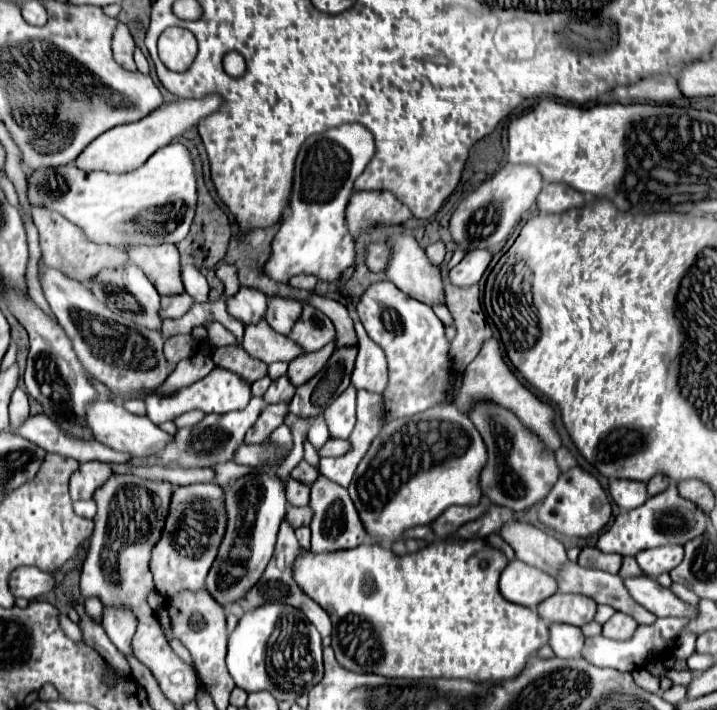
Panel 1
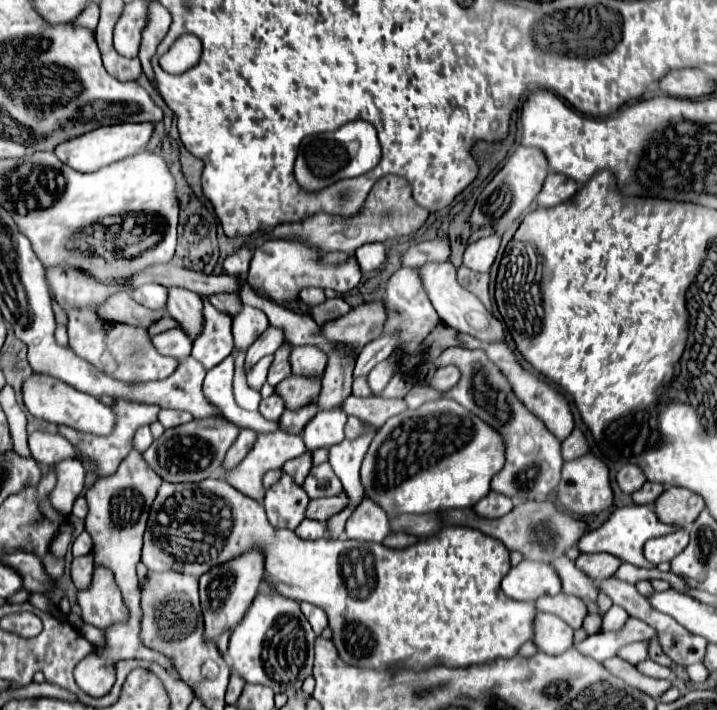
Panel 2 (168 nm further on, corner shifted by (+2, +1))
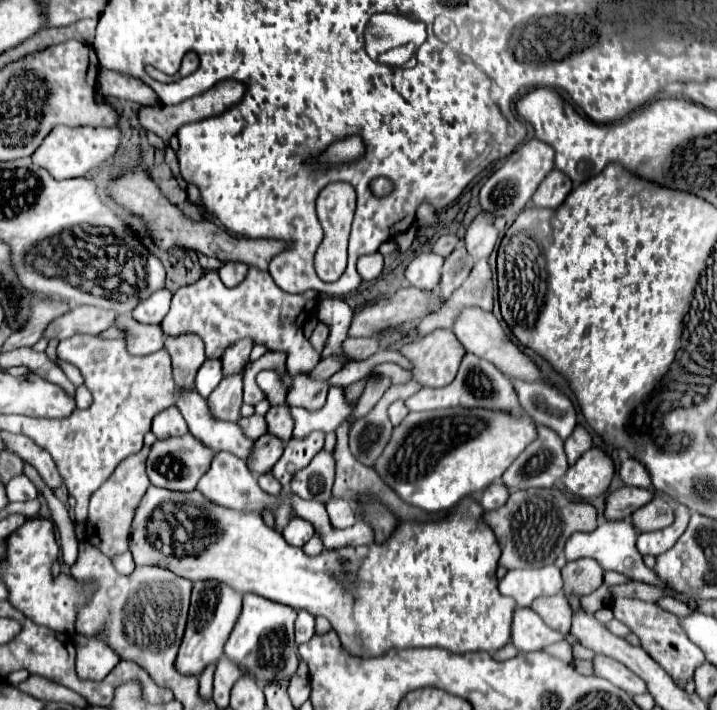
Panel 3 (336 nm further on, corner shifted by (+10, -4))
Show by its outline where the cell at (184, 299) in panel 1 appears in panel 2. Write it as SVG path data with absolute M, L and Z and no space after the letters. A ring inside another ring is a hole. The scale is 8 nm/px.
M116 292L116 294L112 294L112 296L106 298L106 302L96 310L96 314L98 314L100 318L108 320L108 322L120 322L120 324L132 324L132 326L144 326L144 328L148 328L154 320L162 318L162 316L166 314L166 310L162 310L162 314L154 314L152 310L146 310L144 306L136 304L126 292Z

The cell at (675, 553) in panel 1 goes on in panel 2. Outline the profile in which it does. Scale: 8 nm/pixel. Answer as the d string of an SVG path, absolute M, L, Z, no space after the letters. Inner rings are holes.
M684 528L672 532L672 534L664 534L658 538L650 538L644 544L644 556L648 562L652 564L660 564L660 562L670 562L674 556L678 556L688 544L688 532Z

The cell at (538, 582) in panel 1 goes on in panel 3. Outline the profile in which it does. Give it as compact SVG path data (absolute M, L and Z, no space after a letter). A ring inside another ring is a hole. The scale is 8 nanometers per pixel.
M556 565L540 569L512 569L500 579L498 589L502 595L512 597L520 607L530 607L536 597L562 593L560 569Z

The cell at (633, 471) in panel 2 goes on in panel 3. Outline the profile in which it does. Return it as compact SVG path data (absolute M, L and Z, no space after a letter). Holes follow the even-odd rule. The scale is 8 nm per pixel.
M626 459L620 465L620 479L624 481L626 487L650 487L650 477L646 473L646 469L642 469L644 465L634 461L634 459Z

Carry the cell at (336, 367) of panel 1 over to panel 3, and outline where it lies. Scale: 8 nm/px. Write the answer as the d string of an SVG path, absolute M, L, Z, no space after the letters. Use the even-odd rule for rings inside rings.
M272 433L262 435L254 445L254 455L250 457L250 471L254 473L266 473L274 467L274 463L282 457L284 443Z

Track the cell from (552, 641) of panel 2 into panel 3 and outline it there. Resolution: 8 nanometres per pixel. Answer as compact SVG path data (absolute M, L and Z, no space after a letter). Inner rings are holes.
M518 607L512 619L512 643L518 651L542 651L544 647L562 641L564 637L546 627L542 617L530 607Z

